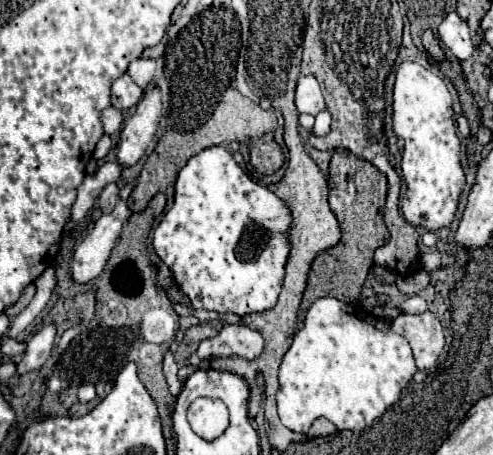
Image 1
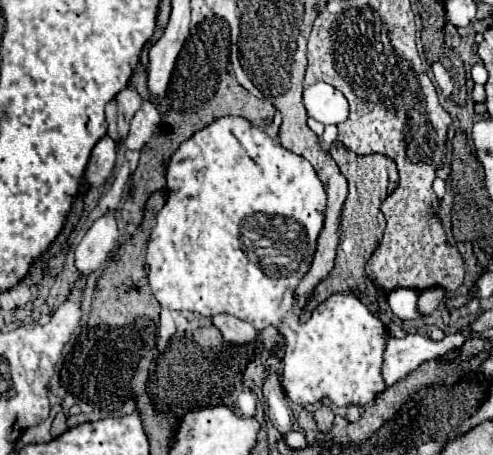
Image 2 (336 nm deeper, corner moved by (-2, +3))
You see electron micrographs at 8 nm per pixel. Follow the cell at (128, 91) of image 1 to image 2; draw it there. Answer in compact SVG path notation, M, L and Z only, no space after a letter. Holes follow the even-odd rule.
M125 87L115 99L119 103L119 139L117 141L123 141L125 133L129 131L129 121L141 107L143 99L139 97L139 93L133 87Z

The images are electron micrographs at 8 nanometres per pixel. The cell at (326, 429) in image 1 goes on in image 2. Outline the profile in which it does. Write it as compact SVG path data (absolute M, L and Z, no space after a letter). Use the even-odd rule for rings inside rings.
M319 407L319 409L315 411L315 421L317 421L317 429L319 429L321 433L329 431L331 425L333 425L333 413L331 413L331 409L329 409L329 407Z

